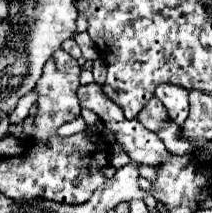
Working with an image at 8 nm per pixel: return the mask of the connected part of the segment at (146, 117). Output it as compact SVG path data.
M152 97L144 105L144 109L138 113L138 121L140 123L148 123L150 131L156 131L162 125L164 119L168 119L168 113L166 113L166 107L162 105L162 101L158 97Z

